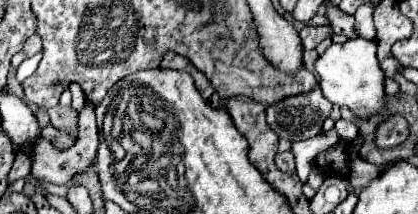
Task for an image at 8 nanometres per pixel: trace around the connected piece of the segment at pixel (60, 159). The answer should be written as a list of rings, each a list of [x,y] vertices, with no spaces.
[[[83,107],[79,111],[79,119],[89,119],[89,123],[81,123],[81,137],[77,139],[77,143],[65,151],[55,149],[47,139],[39,139],[39,143],[35,145],[35,163],[33,163],[33,171],[31,175],[39,181],[49,181],[53,185],[67,185],[71,183],[71,179],[77,179],[79,175],[87,173],[87,169],[95,163],[95,149],[97,149],[97,125],[95,125],[95,113],[91,107]]]

